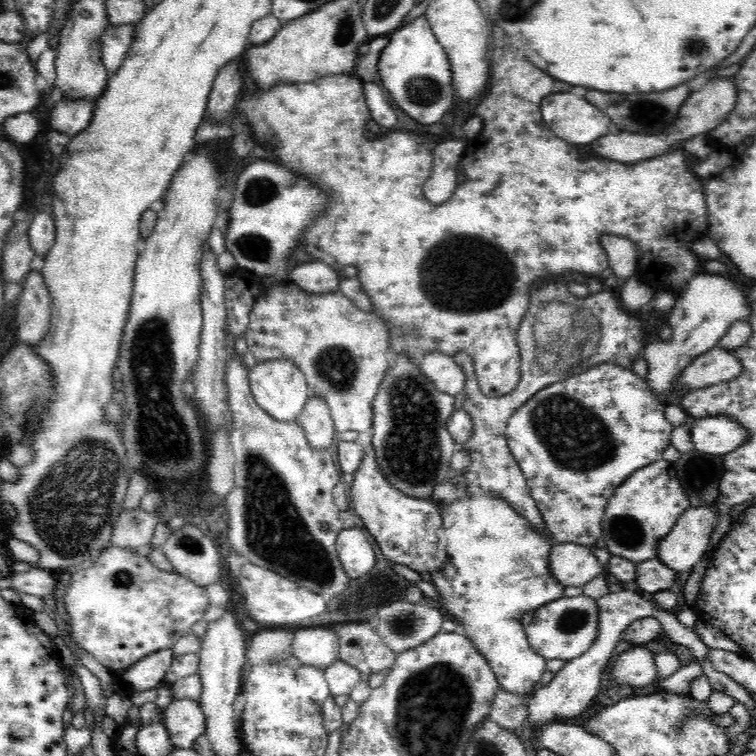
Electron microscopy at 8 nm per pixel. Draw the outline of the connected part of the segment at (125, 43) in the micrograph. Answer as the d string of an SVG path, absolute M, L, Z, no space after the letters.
M108 22L106 32L100 36L100 43L102 43L100 54L110 76L118 70L122 61L127 57L136 25L122 24L122 26L114 26Z

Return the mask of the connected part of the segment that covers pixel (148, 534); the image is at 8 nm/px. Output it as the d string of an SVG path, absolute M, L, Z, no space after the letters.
M142 508L124 510L113 527L110 544L130 549L150 544L156 524L161 520L162 515L147 513Z

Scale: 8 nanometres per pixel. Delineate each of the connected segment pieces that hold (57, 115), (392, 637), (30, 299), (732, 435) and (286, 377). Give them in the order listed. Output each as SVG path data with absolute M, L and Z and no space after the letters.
M62 97L50 110L50 128L62 132L72 138L88 128L95 110L95 102L85 99Z
M403 599L403 601L390 601L389 604L381 605L377 610L377 614L370 617L366 622L377 632L382 642L388 648L392 649L392 652L400 654L434 638L436 634L441 632L442 622L444 622L444 620L445 616L434 603L424 601L414 604Z
M30 270L20 285L22 292L12 310L19 343L36 348L50 329L52 306L49 290L38 270Z
M730 415L700 417L690 428L695 450L705 454L726 455L748 440L748 429Z
M272 359L256 363L249 370L249 386L260 408L277 421L288 423L296 421L309 399L305 375L298 365L288 359Z

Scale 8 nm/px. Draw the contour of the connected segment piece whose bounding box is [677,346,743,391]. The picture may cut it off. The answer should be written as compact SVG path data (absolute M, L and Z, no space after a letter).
M717 346L708 353L694 358L692 363L686 366L677 383L680 382L690 391L711 388L720 382L737 378L742 370L742 363L738 357Z

